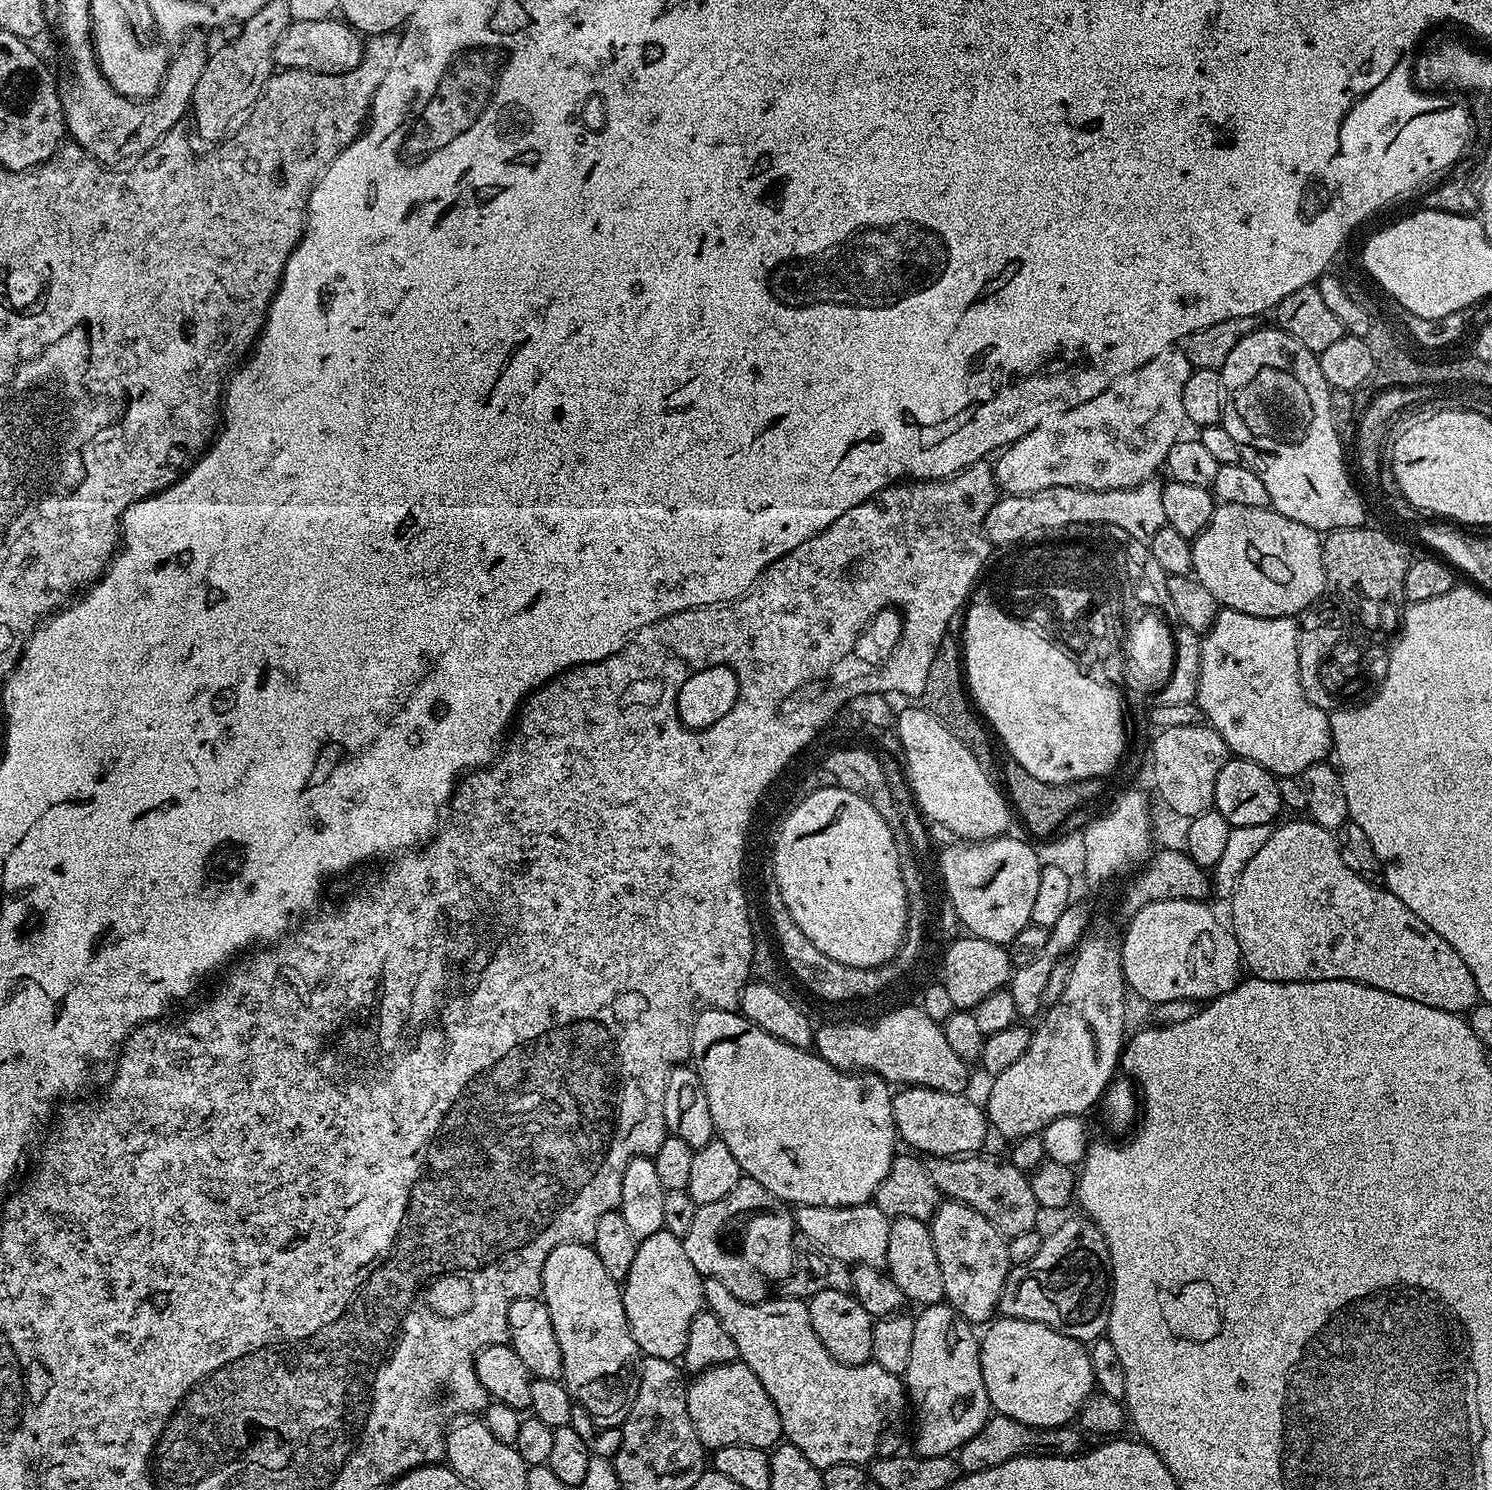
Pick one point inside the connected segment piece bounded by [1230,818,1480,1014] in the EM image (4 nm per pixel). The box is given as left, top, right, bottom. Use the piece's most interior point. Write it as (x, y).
(1299, 913)

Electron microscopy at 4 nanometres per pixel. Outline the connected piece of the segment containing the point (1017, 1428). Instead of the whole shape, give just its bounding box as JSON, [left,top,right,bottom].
[958,1414,1086,1473]

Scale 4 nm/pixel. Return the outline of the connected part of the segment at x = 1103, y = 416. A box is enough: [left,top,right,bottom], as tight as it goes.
[994,346,1193,496]

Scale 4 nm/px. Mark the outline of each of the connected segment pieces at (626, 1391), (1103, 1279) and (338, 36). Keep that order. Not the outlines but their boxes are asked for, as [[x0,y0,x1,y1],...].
[[542,1244,642,1428],[1000,1218,1110,1340],[276,18,366,72]]

